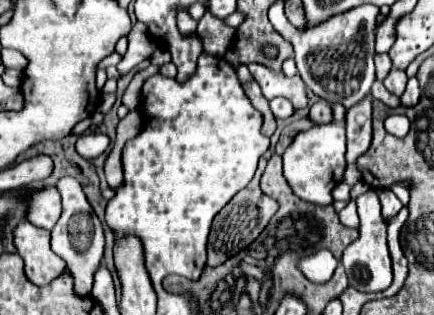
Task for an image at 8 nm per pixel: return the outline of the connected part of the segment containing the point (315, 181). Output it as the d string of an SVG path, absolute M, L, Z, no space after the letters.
M331 121L327 125L317 125L309 131L297 133L293 143L283 153L283 175L293 193L307 203L317 203L317 205L333 203L331 191L337 183L343 181L343 173L347 167L345 145L347 145L345 123Z

